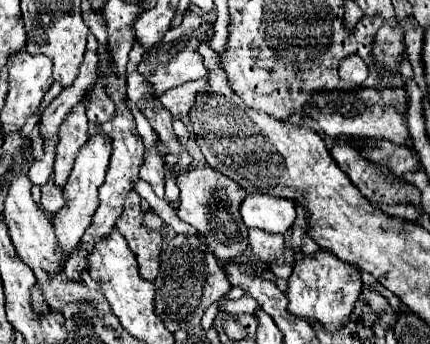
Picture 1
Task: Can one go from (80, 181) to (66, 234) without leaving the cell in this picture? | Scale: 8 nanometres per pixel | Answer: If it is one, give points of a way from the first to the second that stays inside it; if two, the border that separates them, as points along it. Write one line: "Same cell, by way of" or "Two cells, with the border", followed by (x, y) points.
Same cell, by way of (79, 207)

